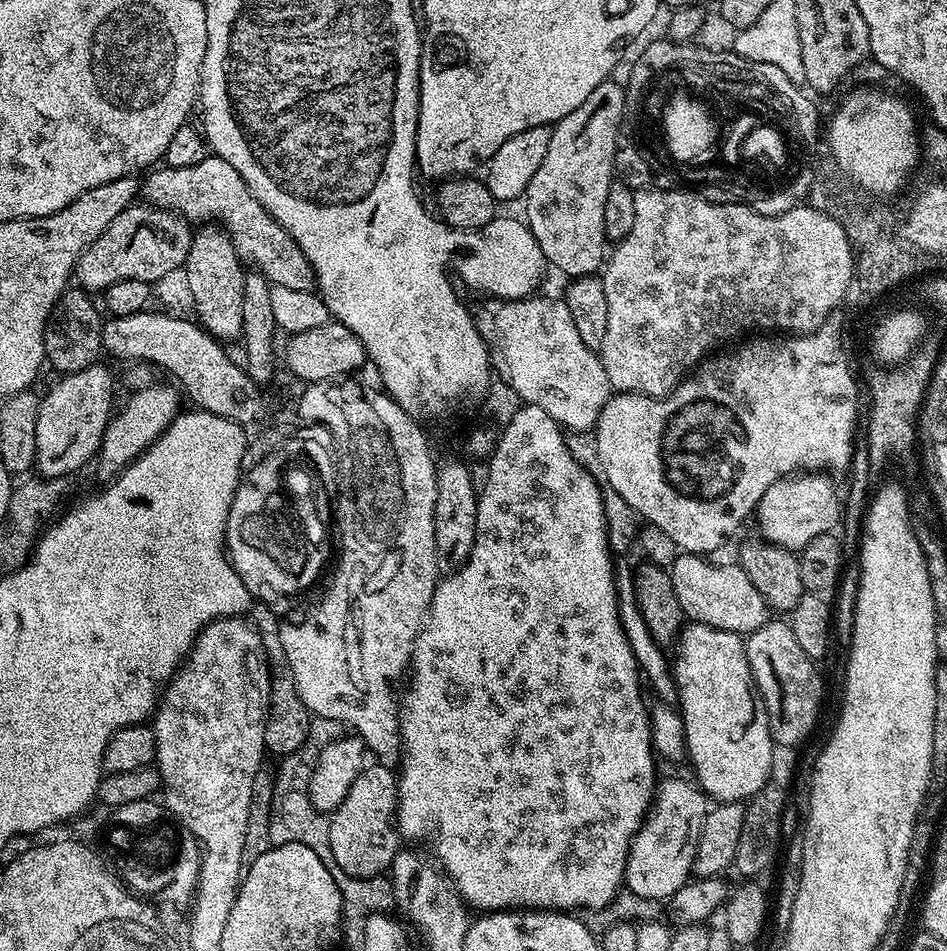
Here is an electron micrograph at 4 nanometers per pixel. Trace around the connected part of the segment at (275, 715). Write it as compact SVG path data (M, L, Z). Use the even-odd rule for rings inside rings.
M263 602L253 603L250 609L250 620L264 640L264 650L268 653L272 678L268 721L264 727L264 747L271 755L273 752L276 758L283 758L294 754L294 750L298 750L298 746L302 746L302 742L306 742L310 713L296 689L294 674L290 670L288 659L286 658L286 650L282 650L282 642L280 641L281 621L279 619L276 620L276 616L272 612L275 611Z

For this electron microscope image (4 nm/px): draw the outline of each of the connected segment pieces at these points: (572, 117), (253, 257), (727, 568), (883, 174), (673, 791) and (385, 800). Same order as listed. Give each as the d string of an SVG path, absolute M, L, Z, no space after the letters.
M612 78L604 80L586 97L586 102L578 106L566 118L562 118L552 128L550 147L546 150L546 158L542 158L542 166L530 178L530 186L526 186L522 197L524 204L523 219L534 234L538 246L542 246L542 254L549 265L552 264L568 278L590 276L599 273L606 263L606 194L610 194L616 168L616 151L621 143L620 130L624 123L625 85L618 84Z
M208 154L194 166L160 166L145 176L148 177L142 180L142 196L147 203L154 208L175 212L189 222L215 222L228 233L241 261L263 273L269 284L307 292L316 288L316 275L298 242L294 242L288 231L269 214L266 206L254 198L250 186L246 186L242 174L238 174L230 162Z
M680 554L670 565L674 594L678 594L678 602L682 602L685 617L693 624L705 624L727 632L747 634L761 628L770 619L770 609L762 594L758 594L754 582L750 582L750 574L746 574L746 570L740 567L739 563L711 564L708 560L711 559L700 554Z
M860 88L841 102L840 109L832 116L826 141L841 170L869 197L894 195L907 182L908 175L916 168L916 163L922 160L922 140L918 132L916 136L915 114L908 109L906 101L899 100L888 92L879 92L876 88Z
M691 779L688 780L659 781L654 803L644 825L640 827L632 840L632 845L628 848L623 887L629 888L640 900L667 902L672 899L674 893L682 890L684 884L693 879L694 854L698 850L698 838L702 838L702 822L706 822L710 811L710 800Z
M369 763L350 786L350 794L330 813L328 841L334 862L346 870L346 874L363 878L387 873L392 859L401 851L402 837L394 823L396 815L396 782L398 776L389 765Z

